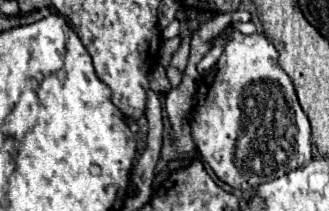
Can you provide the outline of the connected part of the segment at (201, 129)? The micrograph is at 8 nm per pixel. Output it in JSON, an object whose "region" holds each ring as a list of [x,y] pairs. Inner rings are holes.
{"region":[[[230,32],[230,40],[224,48],[224,54],[214,64],[212,76],[214,80],[210,78],[210,84],[202,84],[198,90],[198,104],[190,124],[198,152],[222,182],[232,188],[250,190],[312,160],[308,116],[300,108],[288,74],[278,64],[278,52],[272,42],[260,34],[244,36],[240,32]]]}

